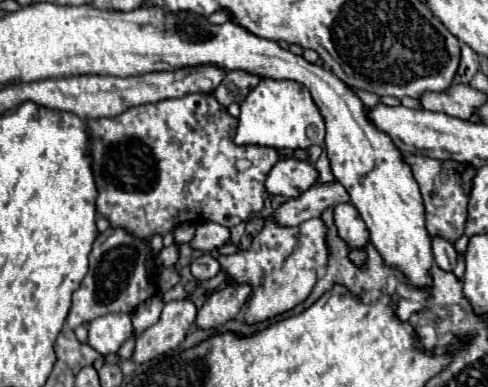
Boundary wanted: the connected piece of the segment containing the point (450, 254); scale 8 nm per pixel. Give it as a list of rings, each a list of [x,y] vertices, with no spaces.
[[[432,236],[432,252],[434,252],[434,262],[442,270],[454,270],[456,256],[458,256],[454,242],[448,242],[448,238],[442,236]]]

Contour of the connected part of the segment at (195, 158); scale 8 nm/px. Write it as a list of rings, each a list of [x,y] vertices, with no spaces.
[[[198,92],[198,94],[186,94],[186,96],[174,98],[174,100],[160,100],[160,102],[154,102],[154,104],[134,106],[134,108],[122,112],[116,118],[88,120],[88,132],[90,132],[90,148],[88,148],[88,152],[92,154],[92,168],[94,168],[94,178],[96,178],[96,186],[98,186],[98,198],[96,198],[98,214],[106,216],[110,220],[110,226],[114,226],[114,228],[116,226],[122,226],[122,228],[130,230],[134,236],[146,238],[146,240],[150,240],[154,234],[162,234],[164,236],[168,230],[172,230],[174,226],[184,224],[184,222],[188,222],[188,224],[200,224],[204,220],[210,220],[210,222],[216,222],[216,224],[234,228],[240,222],[248,220],[248,216],[260,214],[260,204],[262,204],[260,200],[264,200],[264,194],[266,194],[264,183],[266,182],[268,172],[278,162],[278,150],[254,146],[252,148],[252,164],[250,164],[250,168],[244,170],[244,172],[238,172],[234,168],[234,164],[236,164],[236,160],[240,160],[240,158],[246,156],[246,150],[242,146],[236,146],[234,144],[236,124],[238,124],[238,120],[232,118],[228,114],[228,110],[224,106],[220,106],[220,102],[216,102],[214,94],[202,94],[202,92]]]

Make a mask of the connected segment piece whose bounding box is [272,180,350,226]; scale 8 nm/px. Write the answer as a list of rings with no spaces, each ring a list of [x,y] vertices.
[[[318,182],[298,198],[290,198],[272,216],[284,226],[298,226],[310,218],[322,216],[326,208],[334,208],[342,202],[350,202],[350,198],[340,182]]]

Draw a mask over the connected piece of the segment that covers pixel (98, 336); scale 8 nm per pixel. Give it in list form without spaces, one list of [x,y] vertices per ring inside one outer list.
[[[104,314],[88,324],[88,344],[100,354],[118,352],[132,332],[134,328],[128,314]]]

